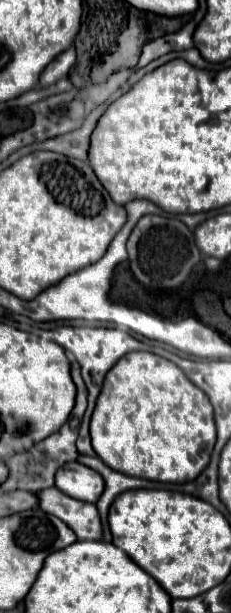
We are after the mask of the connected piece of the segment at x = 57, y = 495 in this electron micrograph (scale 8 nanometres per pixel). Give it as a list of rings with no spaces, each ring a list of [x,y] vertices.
[[[50,487],[38,493],[38,507],[70,525],[70,529],[82,541],[86,539],[94,541],[102,537],[102,523],[94,503],[78,501],[74,497],[68,497],[60,489]]]

